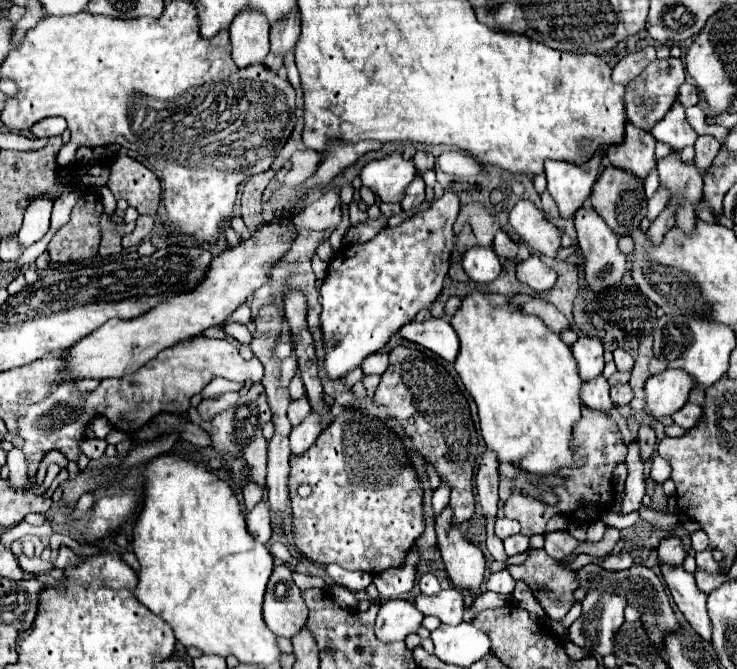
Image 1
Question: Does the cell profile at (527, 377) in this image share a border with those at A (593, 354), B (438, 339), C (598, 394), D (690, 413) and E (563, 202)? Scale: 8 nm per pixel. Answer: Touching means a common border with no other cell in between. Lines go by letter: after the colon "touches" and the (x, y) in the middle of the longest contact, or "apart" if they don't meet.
A: touches (577, 364)
B: touches (457, 337)
C: touches (580, 391)
D: apart
E: apart

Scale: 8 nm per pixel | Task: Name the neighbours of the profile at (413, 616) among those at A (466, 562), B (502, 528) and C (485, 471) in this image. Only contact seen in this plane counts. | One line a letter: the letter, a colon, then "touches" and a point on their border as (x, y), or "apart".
A: apart
B: apart
C: apart

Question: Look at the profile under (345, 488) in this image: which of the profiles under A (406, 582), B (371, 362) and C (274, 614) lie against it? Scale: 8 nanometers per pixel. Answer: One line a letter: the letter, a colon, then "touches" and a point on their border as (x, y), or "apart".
A: touches (395, 567)
B: apart
C: apart

